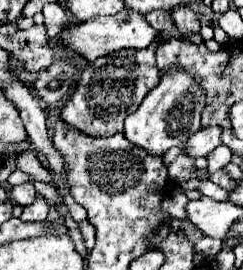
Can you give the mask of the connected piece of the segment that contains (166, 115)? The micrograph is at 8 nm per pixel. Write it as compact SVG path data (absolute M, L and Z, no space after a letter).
M180 71L176 73L162 73L162 79L150 95L142 101L142 107L134 115L126 117L126 127L124 127L124 137L144 149L150 155L164 155L170 147L182 145L194 131L200 129L200 109L202 109L202 87L190 79L190 75L182 75Z

